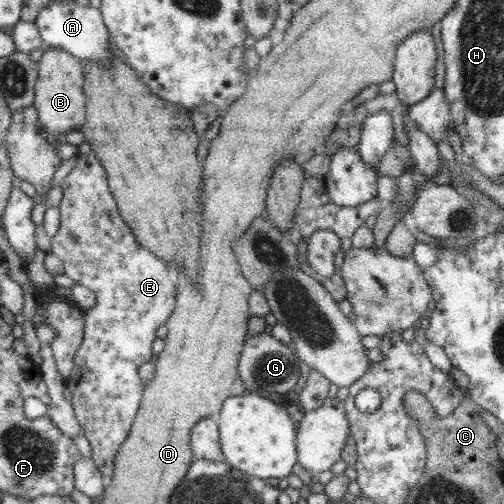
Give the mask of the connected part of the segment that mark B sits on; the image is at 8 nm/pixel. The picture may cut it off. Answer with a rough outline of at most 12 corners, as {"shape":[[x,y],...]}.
{"shape":[[52,47],[37,62],[37,123],[62,138],[88,113],[85,66]]}

